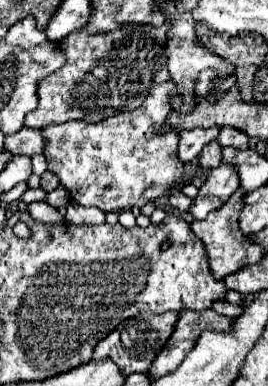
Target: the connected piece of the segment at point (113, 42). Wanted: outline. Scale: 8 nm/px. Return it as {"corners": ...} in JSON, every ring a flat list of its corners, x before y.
{"corners":[[163,23,161,27,117,27,117,31,111,31,109,35,89,35,85,29,67,35,61,39,61,51,65,53,65,65,47,75,37,85,37,97,39,105,35,111,31,111,25,117,25,127,29,129,41,129,49,123,65,123,73,119,83,121,101,121,109,115,137,109,145,95,149,95,149,87,163,83,169,79,165,75,165,31,169,29,169,23]]}

